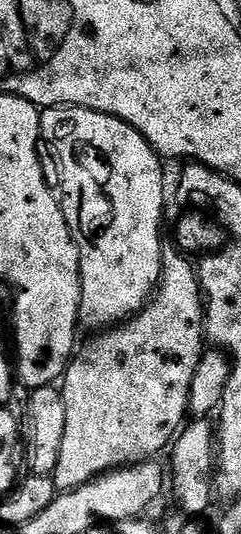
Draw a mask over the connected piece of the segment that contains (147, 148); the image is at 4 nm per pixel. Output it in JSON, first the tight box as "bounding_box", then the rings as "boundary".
{"bounding_box":[41,106,167,332],"boundary":[[[55,106],[41,110],[41,136],[47,143],[53,145],[61,164],[61,190],[59,189],[59,201],[61,211],[69,225],[71,236],[79,248],[79,260],[81,261],[81,312],[79,322],[82,327],[90,326],[90,331],[100,332],[108,327],[116,326],[122,322],[128,322],[134,314],[145,309],[149,305],[157,288],[161,284],[161,221],[167,218],[167,194],[165,198],[165,170],[163,159],[154,150],[152,144],[147,141],[139,131],[131,128],[123,120],[119,120],[110,114],[100,114],[94,110],[88,110],[82,106]]]}

